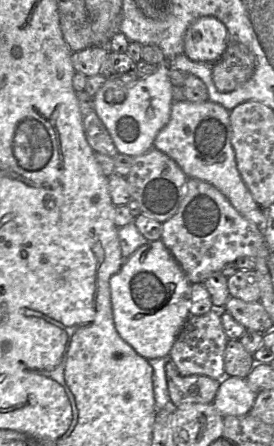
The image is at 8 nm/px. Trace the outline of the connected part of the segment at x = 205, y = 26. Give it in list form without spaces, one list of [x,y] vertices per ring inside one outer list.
[[[202,16],[193,21],[184,34],[184,53],[198,62],[214,63],[228,45],[228,30],[213,16]]]

